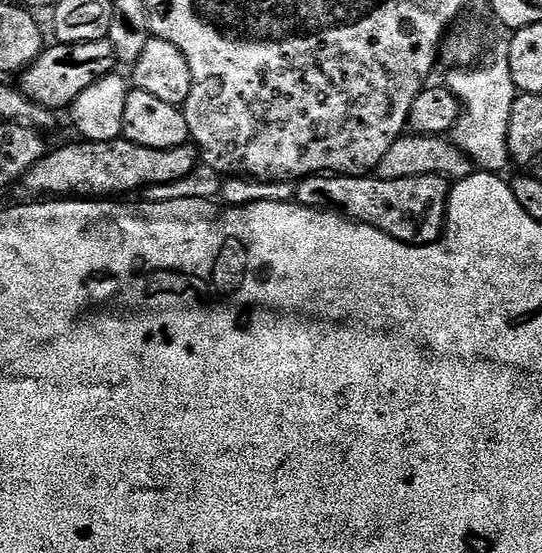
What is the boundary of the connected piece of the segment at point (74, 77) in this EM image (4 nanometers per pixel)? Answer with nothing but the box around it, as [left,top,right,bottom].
[18,39,117,113]

